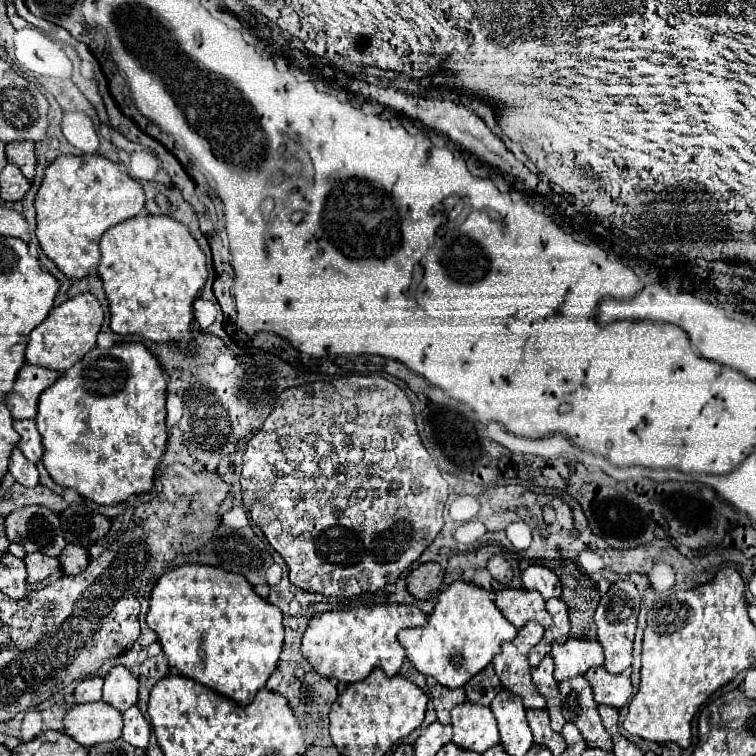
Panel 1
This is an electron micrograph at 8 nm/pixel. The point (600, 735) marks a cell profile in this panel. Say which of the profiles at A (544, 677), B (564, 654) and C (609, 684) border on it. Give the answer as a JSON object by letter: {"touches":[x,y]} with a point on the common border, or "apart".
{"A":{"touches":[560,703]},"B":{"touches":[571,677]},"C":{"touches":[591,688]}}

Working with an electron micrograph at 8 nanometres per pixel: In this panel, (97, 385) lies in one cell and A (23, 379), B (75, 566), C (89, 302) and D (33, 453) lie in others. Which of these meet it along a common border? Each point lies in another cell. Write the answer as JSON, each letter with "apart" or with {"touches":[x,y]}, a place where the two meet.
{"A":{"touches":[41,393]},"B":"apart","C":{"touches":[78,360]},"D":{"touches":[40,437]}}

